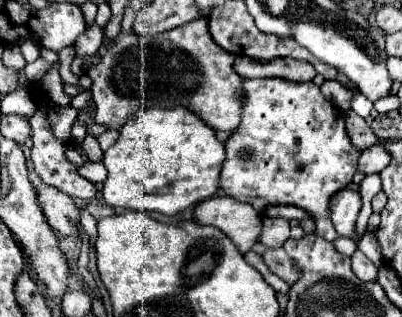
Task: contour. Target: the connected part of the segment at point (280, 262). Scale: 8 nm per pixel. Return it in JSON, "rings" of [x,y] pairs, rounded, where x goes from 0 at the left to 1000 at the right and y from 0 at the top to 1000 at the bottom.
{"rings":[[[697,779],[697,785],[667,785],[652,804],[657,830],[667,836],[667,849],[692,868],[697,880],[706,880],[716,899],[726,899],[741,880],[741,855],[726,842],[726,823],[716,811],[716,798]]]}

